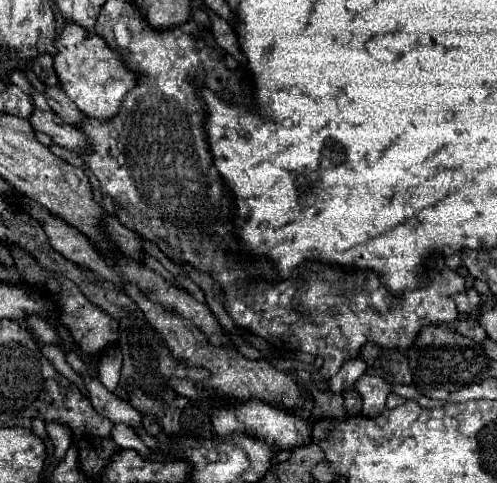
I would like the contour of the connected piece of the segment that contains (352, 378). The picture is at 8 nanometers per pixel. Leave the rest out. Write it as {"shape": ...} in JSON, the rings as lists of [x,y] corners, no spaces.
{"shape":[[[360,358],[348,360],[348,362],[340,368],[338,376],[334,376],[334,378],[330,380],[330,390],[336,392],[336,394],[344,394],[346,390],[354,390],[356,382],[358,382],[358,378],[364,374],[364,370],[366,370],[366,364],[364,364]]]}

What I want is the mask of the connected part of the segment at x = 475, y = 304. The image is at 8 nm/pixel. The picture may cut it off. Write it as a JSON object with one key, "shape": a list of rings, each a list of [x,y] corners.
{"shape":[[[466,290],[462,294],[456,294],[454,300],[458,306],[458,312],[464,314],[466,318],[474,318],[480,310],[480,296],[476,290]]]}

